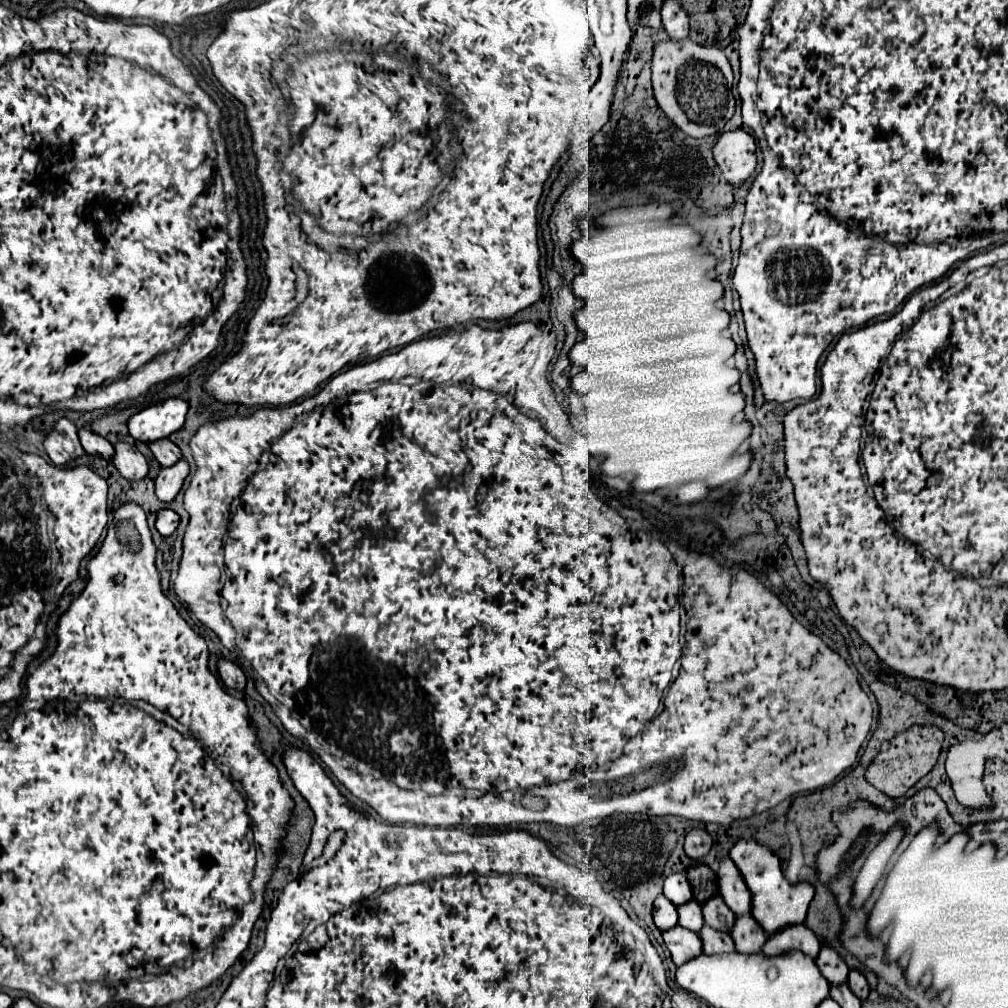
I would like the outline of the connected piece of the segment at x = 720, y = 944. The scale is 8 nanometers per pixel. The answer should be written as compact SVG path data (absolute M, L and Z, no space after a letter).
M707 924L699 930L699 938L703 942L703 952L705 954L721 954L721 952L733 952L735 950L735 946L731 942L731 936L727 932L715 930Z

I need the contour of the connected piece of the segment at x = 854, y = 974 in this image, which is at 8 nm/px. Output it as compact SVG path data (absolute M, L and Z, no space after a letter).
M851 970L851 972L849 972L847 984L849 984L849 988L855 992L857 998L861 998L861 1000L867 998L867 994L869 994L869 984L867 984L865 976L863 976L859 970Z

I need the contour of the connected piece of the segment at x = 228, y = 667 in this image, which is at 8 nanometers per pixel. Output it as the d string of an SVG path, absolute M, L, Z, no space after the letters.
M219 658L217 660L217 672L219 672L225 686L235 688L235 690L245 688L245 674L241 672L241 668L235 662L231 662L227 658Z

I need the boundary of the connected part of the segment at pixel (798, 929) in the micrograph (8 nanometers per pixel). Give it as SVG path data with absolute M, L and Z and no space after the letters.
M801 924L801 926L787 926L767 936L767 942L763 944L763 954L783 954L789 950L801 950L803 954L817 958L819 940L809 926Z

